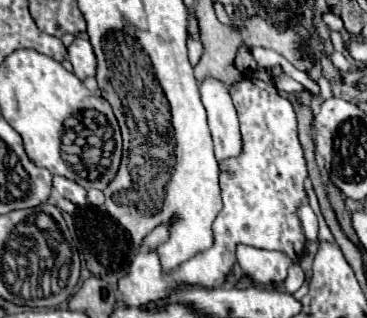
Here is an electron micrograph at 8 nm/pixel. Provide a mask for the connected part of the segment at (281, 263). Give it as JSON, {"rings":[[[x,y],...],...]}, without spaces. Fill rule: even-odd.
{"rings":[[[238,245],[236,257],[244,273],[248,273],[256,283],[278,283],[286,277],[292,259],[282,251],[258,249],[250,245]]]}

